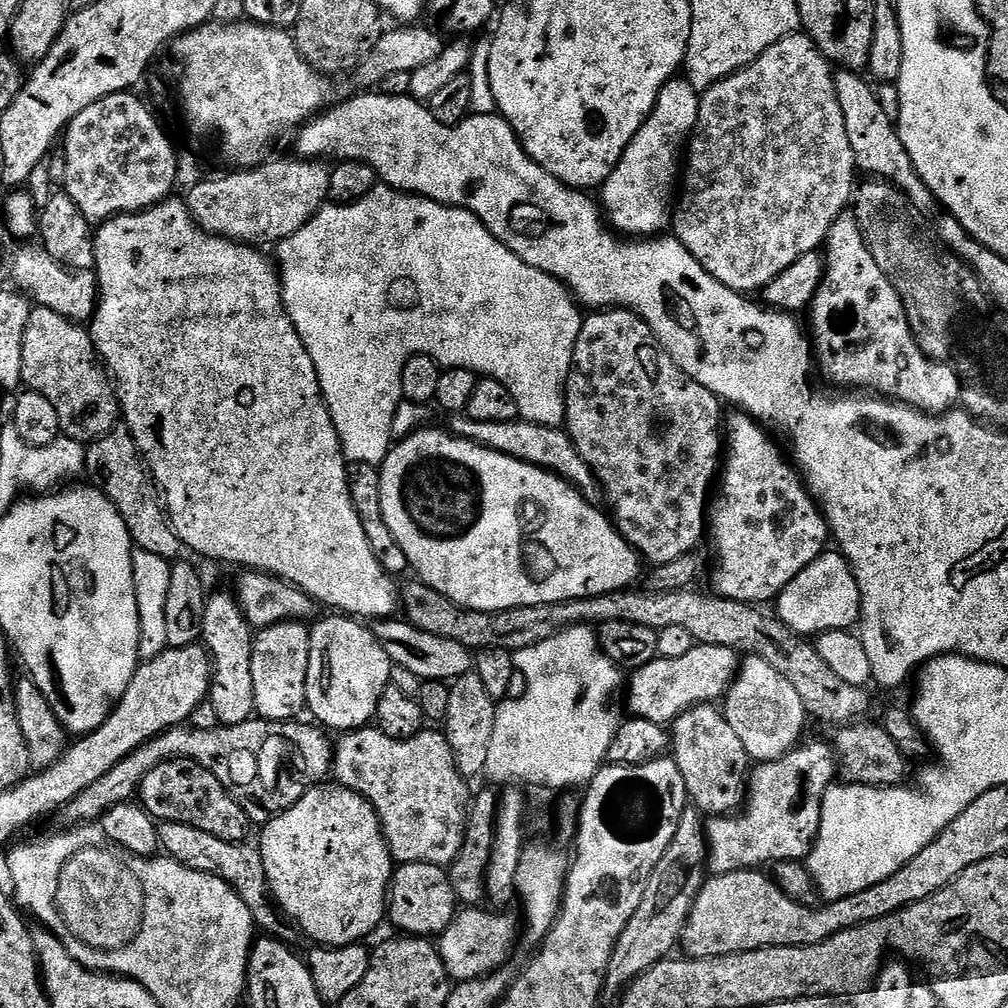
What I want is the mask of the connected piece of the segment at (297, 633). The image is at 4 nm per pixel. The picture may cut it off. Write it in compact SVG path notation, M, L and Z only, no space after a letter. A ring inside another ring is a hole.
M299 619L285 620L283 623L272 624L261 628L255 633L252 641L252 662L250 672L254 674L254 706L255 715L261 720L291 720L295 721L301 711L305 711L306 674L310 666L310 628Z

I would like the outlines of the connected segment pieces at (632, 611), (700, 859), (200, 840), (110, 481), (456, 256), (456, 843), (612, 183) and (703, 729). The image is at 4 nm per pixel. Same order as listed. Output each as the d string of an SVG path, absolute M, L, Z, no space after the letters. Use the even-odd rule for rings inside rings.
M412 578L402 588L402 612L408 623L430 634L454 639L471 650L481 648L506 648L509 650L534 646L544 642L552 635L571 625L595 622L605 624L607 620L634 622L657 630L666 626L682 626L690 630L701 644L721 644L737 650L745 648L745 653L761 656L770 666L774 666L798 690L804 699L805 707L813 717L836 722L838 726L848 726L859 721L872 708L872 700L867 691L857 685L844 682L822 660L815 643L795 632L780 621L779 615L763 612L760 606L744 604L741 600L727 600L711 591L696 592L695 587L665 592L647 590L625 590L601 596L591 596L581 600L567 600L538 606L522 606L501 612L479 612L462 608L450 598L446 598L430 585Z
M689 806L684 809L678 822L674 842L666 846L666 854L662 854L658 866L654 866L654 874L650 874L646 894L642 896L642 906L638 906L634 918L630 918L626 930L622 930L618 938L606 977L609 993L619 993L646 970L650 970L650 966L654 966L659 960L669 959L675 953L672 951L675 950L676 944L678 948L681 943L686 922L696 899L704 889L709 864L710 849L705 817L695 807Z
M173 820L163 821L159 829L160 846L167 855L188 868L225 880L246 902L257 929L265 928L268 931L265 933L276 938L285 935L283 932L286 920L278 911L276 901L272 899L272 888L268 884L266 866L262 862L262 854L255 843L214 838L214 834L206 834L206 830L198 830L198 826L186 826L186 822L174 822Z
M117 426L99 440L89 443L86 448L86 472L100 479L99 487L122 514L132 535L133 545L139 551L158 554L169 562L181 559L185 551L184 543L172 529L172 521L168 519L165 505L140 454L140 448L134 442L131 428Z
M377 186L367 192L361 200L325 203L324 207L315 212L297 232L279 241L276 250L280 287L284 289L284 305L316 367L320 389L330 410L330 418L338 430L345 460L371 462L377 466L384 463L394 443L392 423L395 422L396 411L404 400L402 370L412 356L432 356L441 366L469 368L471 372L481 377L502 382L502 386L506 386L506 390L514 394L514 402L518 402L521 420L529 420L551 428L561 427L565 423L566 385L572 372L572 359L582 323L581 309L572 293L555 276L530 266L522 258L514 255L468 209L440 204L439 201L429 199L427 196L397 190L391 186Z
M365 726L341 735L339 740L334 748L335 779L344 788L362 794L372 803L393 861L397 865L414 862L451 865L464 845L464 832L468 829L470 791L468 792L469 781L456 765L447 735L443 731L425 730L417 736L395 740L375 726Z
M668 80L658 94L654 110L612 169L610 178L602 186L602 208L619 233L632 238L651 238L663 233L667 229L664 227L673 223L678 185L682 180L682 161L698 122L700 98L701 93L691 80Z
M715 703L699 704L674 721L670 734L674 739L674 759L678 770L682 770L686 778L691 803L708 814L732 814L743 809L750 787L750 757L742 738L738 738L738 733L734 726L730 726L723 711Z

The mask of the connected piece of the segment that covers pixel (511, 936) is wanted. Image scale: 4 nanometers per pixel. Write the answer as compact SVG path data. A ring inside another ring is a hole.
M468 906L457 911L456 916L438 937L440 957L453 981L476 980L479 976L505 967L508 955L512 952L516 940L518 944L518 920L512 916L503 916L503 911L483 912L483 907Z

